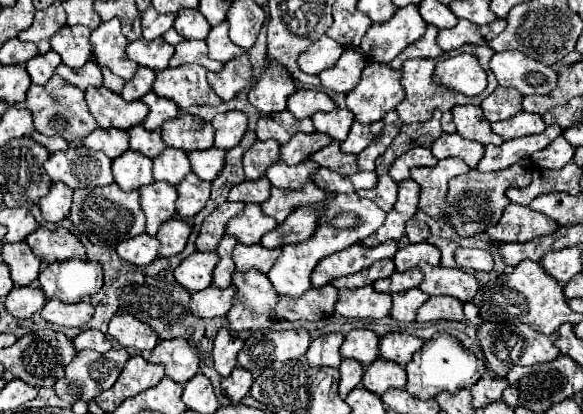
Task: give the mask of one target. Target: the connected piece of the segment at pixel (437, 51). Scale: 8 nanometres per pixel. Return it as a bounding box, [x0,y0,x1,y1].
[390,25,444,69]

